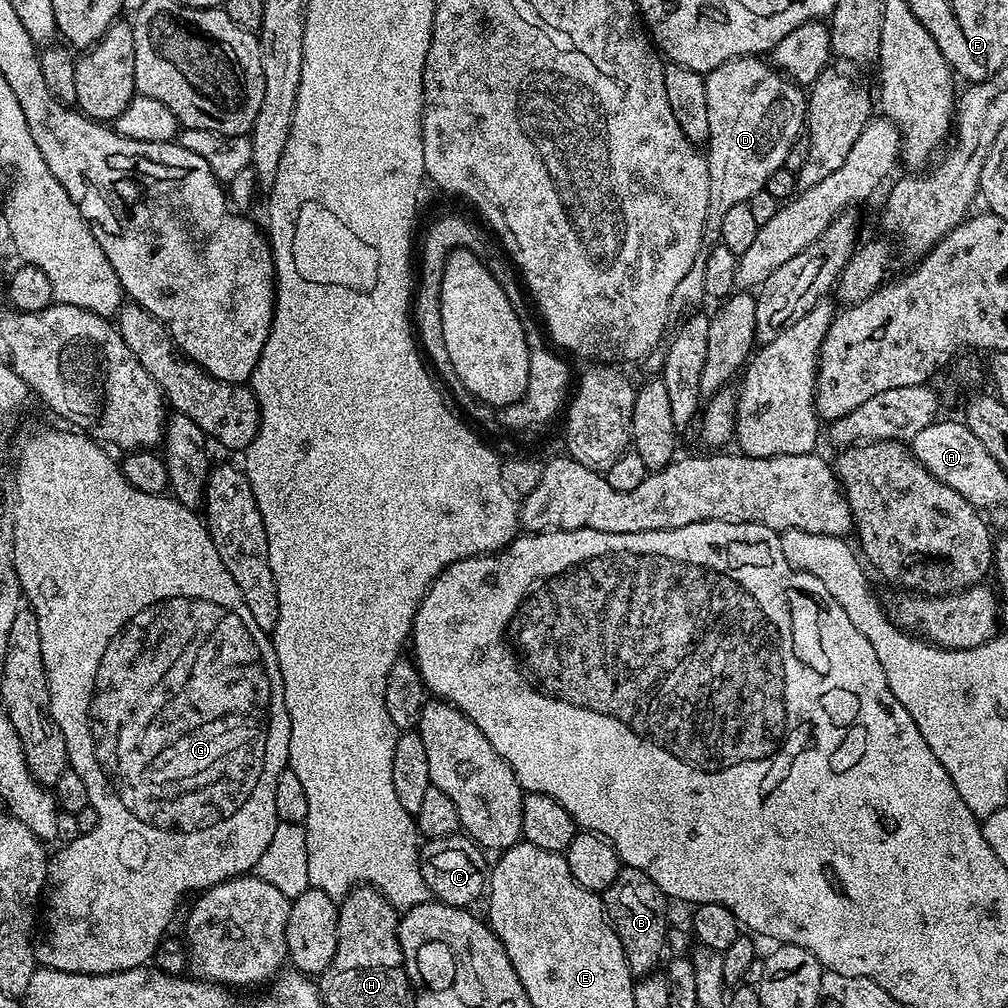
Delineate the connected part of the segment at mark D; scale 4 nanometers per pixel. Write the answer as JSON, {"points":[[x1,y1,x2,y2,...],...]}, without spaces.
{"points":[[739,56,737,60,728,60,722,66,718,66,714,71,707,73,704,76,704,85,706,86,706,110,710,110,710,134,708,135,708,142,706,145,706,155,708,158,708,181,710,182,710,202,706,208,706,221,703,223,703,236,700,243,700,251,694,258,694,263,686,273,685,277,678,282,678,287,674,290,674,295,670,297,669,313,673,317,680,318,685,314,691,313,700,303,706,300,706,295,703,288,703,275,706,268,706,258,709,257,709,250,714,245,721,243,722,223,726,217,726,212,733,209,739,204,747,204,750,198,754,198,754,194,765,191,768,186,768,179,770,174,774,174,774,170,784,167,784,159,787,151,793,148,796,141,796,136,802,132,806,124,806,92,801,85,797,84,795,80,789,80,787,76,781,74,767,59,760,56]]}

